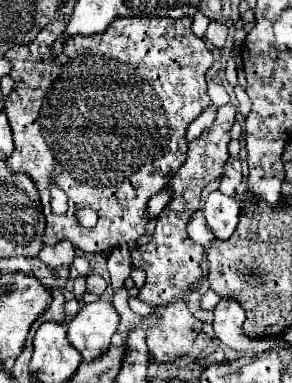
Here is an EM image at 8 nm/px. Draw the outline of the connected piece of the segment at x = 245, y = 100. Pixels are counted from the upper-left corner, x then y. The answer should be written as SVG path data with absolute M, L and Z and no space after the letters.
M236 86L234 88L234 92L239 102L237 107L238 111L242 115L246 116L251 111L252 108L252 103L250 101L250 98L246 94L245 89L242 88L241 86Z

